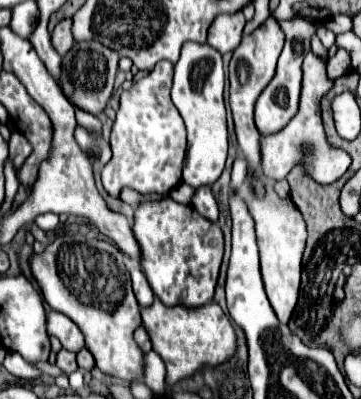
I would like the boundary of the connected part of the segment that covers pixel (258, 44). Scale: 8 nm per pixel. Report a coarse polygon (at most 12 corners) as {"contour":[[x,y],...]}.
{"contour":[[269,16],[229,64],[229,104],[249,194],[265,178],[253,106],[275,76],[285,36]]}

